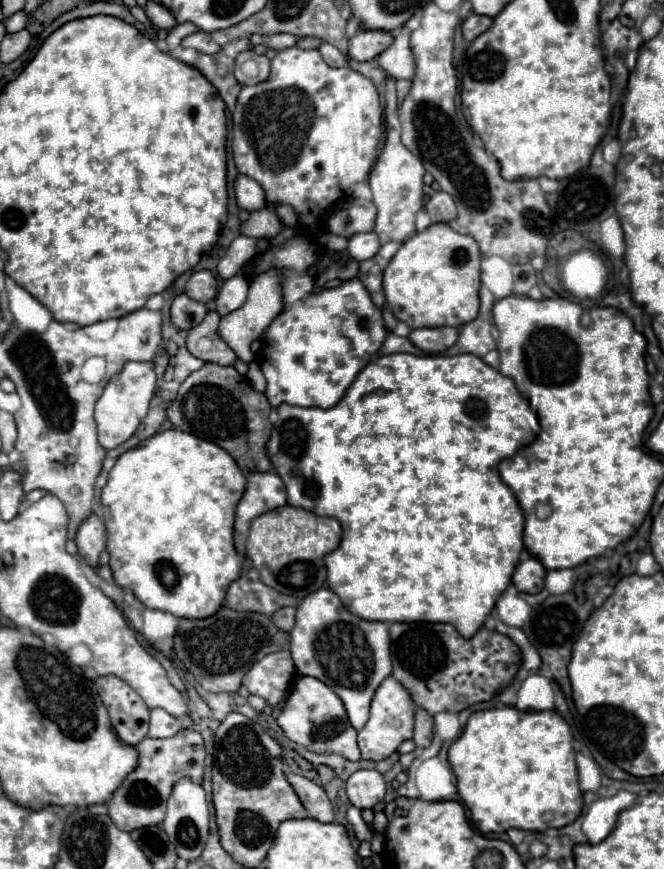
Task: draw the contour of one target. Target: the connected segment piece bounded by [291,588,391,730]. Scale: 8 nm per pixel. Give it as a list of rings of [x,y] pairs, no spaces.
[[[329,588],[311,592],[297,606],[297,622],[291,630],[291,656],[297,674],[313,676],[327,684],[345,704],[351,724],[361,730],[369,718],[369,706],[379,684],[391,676],[391,640],[385,622],[369,622],[349,614],[339,596]]]

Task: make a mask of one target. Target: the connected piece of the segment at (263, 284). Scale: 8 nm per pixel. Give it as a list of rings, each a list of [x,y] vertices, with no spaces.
[[[269,270],[265,274],[255,276],[249,284],[247,302],[241,308],[237,308],[235,312],[223,316],[221,322],[219,322],[217,334],[233,348],[237,358],[243,360],[245,364],[253,362],[253,358],[255,358],[255,354],[251,352],[251,344],[261,338],[265,328],[271,324],[271,320],[281,312],[281,286],[279,286],[279,280],[281,280],[281,274],[275,272],[275,270]]]

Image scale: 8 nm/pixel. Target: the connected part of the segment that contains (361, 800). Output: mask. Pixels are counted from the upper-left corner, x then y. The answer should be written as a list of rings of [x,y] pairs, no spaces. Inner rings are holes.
[[[357,770],[347,780],[347,796],[357,808],[373,808],[385,798],[385,780],[377,770]]]

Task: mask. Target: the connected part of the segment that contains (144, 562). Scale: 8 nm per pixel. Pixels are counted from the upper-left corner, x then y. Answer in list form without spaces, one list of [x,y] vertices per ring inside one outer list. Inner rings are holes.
[[[163,430],[119,456],[101,492],[107,524],[107,552],[113,580],[131,588],[147,608],[169,612],[177,618],[213,616],[225,602],[227,588],[241,576],[243,556],[233,546],[235,506],[245,492],[245,476],[235,460],[217,444],[183,430]]]

